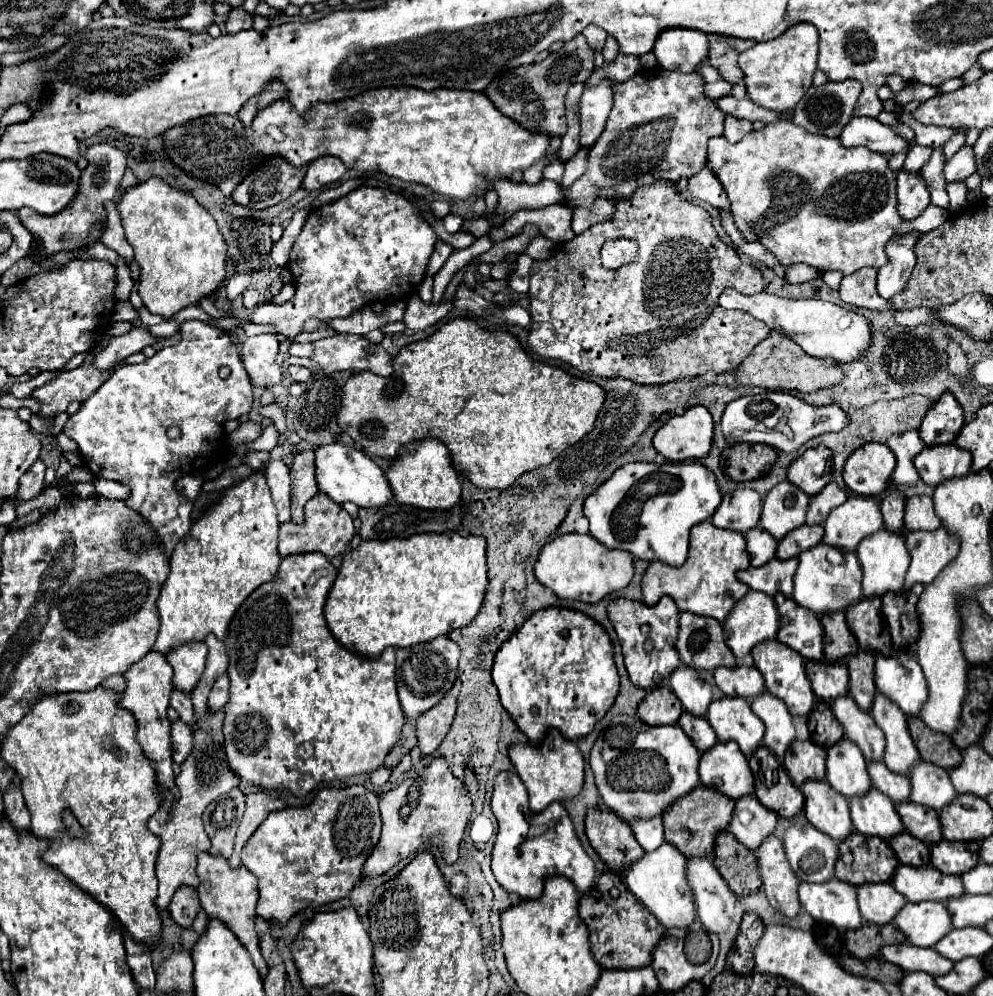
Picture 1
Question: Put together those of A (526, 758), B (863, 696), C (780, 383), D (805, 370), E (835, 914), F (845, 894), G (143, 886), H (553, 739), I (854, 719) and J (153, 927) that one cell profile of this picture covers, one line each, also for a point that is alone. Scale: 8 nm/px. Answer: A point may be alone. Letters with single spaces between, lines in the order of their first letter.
A H
B
C D
E F
G J
I

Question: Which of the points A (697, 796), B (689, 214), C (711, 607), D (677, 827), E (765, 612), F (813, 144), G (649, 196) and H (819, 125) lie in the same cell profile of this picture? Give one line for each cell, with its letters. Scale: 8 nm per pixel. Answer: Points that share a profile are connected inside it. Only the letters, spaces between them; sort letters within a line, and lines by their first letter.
A D
B G
C
E
F
H

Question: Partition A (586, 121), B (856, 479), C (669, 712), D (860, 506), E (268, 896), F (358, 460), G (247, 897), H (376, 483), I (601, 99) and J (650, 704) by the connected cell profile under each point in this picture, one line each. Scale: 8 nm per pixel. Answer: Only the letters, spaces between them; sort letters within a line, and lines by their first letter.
A I
B
C J
D
E
F H
G

